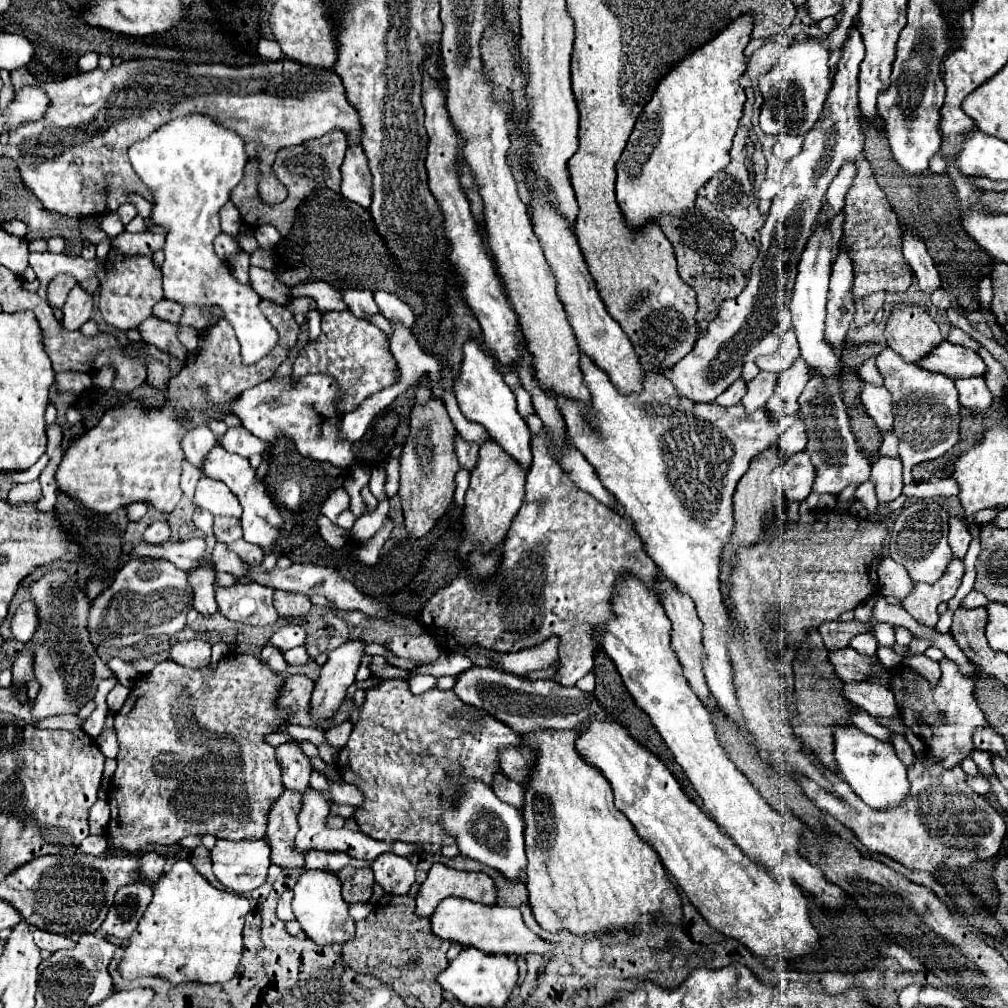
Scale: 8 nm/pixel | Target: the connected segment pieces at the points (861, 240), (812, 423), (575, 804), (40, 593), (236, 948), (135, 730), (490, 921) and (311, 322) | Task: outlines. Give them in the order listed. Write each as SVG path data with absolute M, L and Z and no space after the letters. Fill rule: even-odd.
M866 158L856 160L858 176L846 194L846 222L844 222L844 242L848 246L848 254L854 262L854 298L870 296L872 292L904 292L910 286L912 270L902 256L902 232L898 224L898 216L888 204L884 192L876 184L870 164Z
M810 374L804 392L798 398L800 416L806 422L806 452L816 468L816 480L812 492L816 494L840 494L850 484L862 484L870 476L870 462L864 452L856 446L856 438L850 430L850 418L842 402L842 390L834 378L822 378L820 374Z
M582 726L572 730L534 730L522 734L520 748L532 754L534 764L528 770L524 784L524 840L526 840L526 888L530 908L536 922L548 930L570 930L574 934L608 932L608 930L632 930L638 924L638 916L644 912L664 918L660 922L678 924L682 918L680 896L674 884L666 876L666 868L660 862L656 850L644 842L634 824L614 806L612 786L604 774L588 764L576 750L576 740L584 732Z
M52 568L40 580L30 584L30 598L38 610L38 628L32 644L32 668L40 682L40 694L36 696L32 716L36 720L76 712L80 706L90 702L102 680L116 678L116 674L98 658L88 632L90 600L74 582L74 578L62 570Z
M178 858L172 868L154 884L154 898L148 904L140 926L130 936L120 962L124 978L162 976L170 984L228 982L238 968L244 950L244 918L250 904L234 892L214 888L190 860Z
M234 654L222 658L222 672L220 670L214 672L212 668L192 670L192 668L176 664L174 660L166 660L158 666L154 666L152 672L142 674L134 682L124 708L120 708L116 712L116 718L114 718L114 728L118 732L120 752L116 756L118 768L112 776L112 784L110 784L110 792L108 792L108 804L112 810L112 818L110 818L110 824L106 830L108 848L106 848L104 856L112 858L116 850L126 850L130 854L138 854L148 844L174 844L188 834L214 834L214 836L226 838L226 840L264 838L266 836L266 808L270 808L274 798L278 798L278 794L284 790L284 786L280 782L280 770L278 770L278 760L276 760L274 748L264 742L264 734L270 734L276 730L276 726L282 726L282 718L278 718L278 710L274 710L274 698L278 694L278 686L282 684L282 680L284 680L282 676L274 674L258 658L234 656Z
M446 898L440 902L438 910L430 918L434 934L446 938L450 942L458 942L462 946L478 946L480 950L494 952L494 954L510 954L510 956L524 956L524 954L550 954L558 948L556 942L542 940L536 936L522 920L522 914L516 908L504 906L484 906L462 898Z
M312 308L312 310L308 310L308 312L306 312L310 338L314 338L314 336L318 336L318 334L320 334L320 316L322 316L322 314L320 314L316 308Z

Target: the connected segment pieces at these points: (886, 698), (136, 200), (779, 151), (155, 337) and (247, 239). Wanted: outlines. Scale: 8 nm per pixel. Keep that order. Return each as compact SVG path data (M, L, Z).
M846 682L842 688L842 696L852 704L862 706L872 716L894 718L898 714L894 694L886 686L870 682Z
M130 194L128 198L130 198L130 202L132 202L134 208L136 208L136 212L138 212L142 218L148 218L148 216L150 216L150 202L148 202L146 198L142 198L142 196L138 196L138 194Z
M780 134L774 146L774 156L778 160L790 160L800 152L802 140L798 136L788 136L788 134Z
M148 316L140 326L138 326L138 332L142 336L144 342L156 346L158 350L178 358L180 362L184 362L184 354L186 354L186 348L180 344L180 340L176 338L176 326L166 322L166 320L160 320L156 316Z
M250 232L250 234L238 234L236 239L238 240L242 250L248 254L252 254L260 247L254 236L254 233Z

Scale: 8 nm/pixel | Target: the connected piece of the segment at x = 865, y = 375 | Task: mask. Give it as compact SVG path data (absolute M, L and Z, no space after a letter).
M872 354L870 358L866 358L866 360L860 364L858 376L860 376L864 382L882 384L882 376L878 374L878 368L876 368L876 356L874 356L874 354Z

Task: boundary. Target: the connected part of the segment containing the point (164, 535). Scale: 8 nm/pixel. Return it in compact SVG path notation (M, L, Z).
M154 522L144 532L144 542L148 542L148 544L162 544L168 538L170 538L170 526L166 522Z

